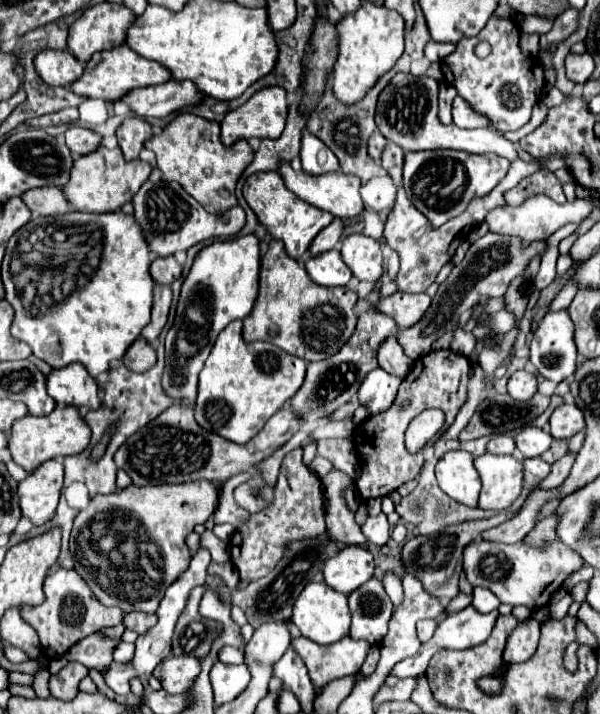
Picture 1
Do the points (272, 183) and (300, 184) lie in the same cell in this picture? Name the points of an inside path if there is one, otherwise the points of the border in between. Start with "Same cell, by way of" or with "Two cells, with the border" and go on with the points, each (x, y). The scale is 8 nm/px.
Two cells, with the border (276, 171), (283, 177), (285, 186), (299, 196), (301, 200), (321, 210), (325, 210), (325, 212), (330, 212), (334, 217)

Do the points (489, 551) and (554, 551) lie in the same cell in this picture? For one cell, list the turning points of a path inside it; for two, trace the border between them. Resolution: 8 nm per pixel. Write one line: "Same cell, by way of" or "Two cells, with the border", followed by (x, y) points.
Same cell, by way of (500, 548), (522, 557)

